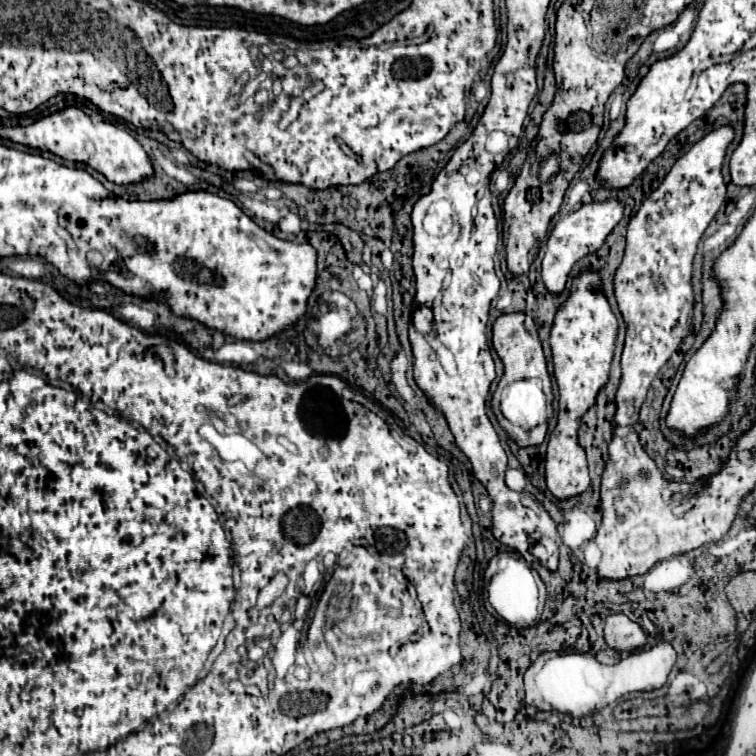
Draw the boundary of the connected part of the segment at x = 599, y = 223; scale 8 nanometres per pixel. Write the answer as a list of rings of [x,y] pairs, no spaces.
[[[606,199],[606,201],[592,201],[582,205],[578,211],[564,215],[560,223],[552,229],[548,243],[546,243],[546,253],[542,259],[542,281],[552,295],[560,295],[566,287],[566,281],[574,269],[574,265],[584,259],[588,253],[596,253],[610,231],[622,221],[624,217],[624,203],[618,199]]]

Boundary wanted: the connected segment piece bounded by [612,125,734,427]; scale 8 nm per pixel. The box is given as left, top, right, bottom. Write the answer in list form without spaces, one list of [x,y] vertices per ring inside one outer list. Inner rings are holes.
[[[724,125],[704,135],[686,155],[682,155],[662,185],[650,195],[628,223],[626,255],[614,275],[614,297],[626,323],[622,351],[622,379],[614,395],[614,427],[630,427],[638,421],[638,411],[648,391],[648,379],[662,367],[664,351],[676,351],[690,331],[692,315],[692,259],[708,223],[726,199],[722,165],[734,129]]]

